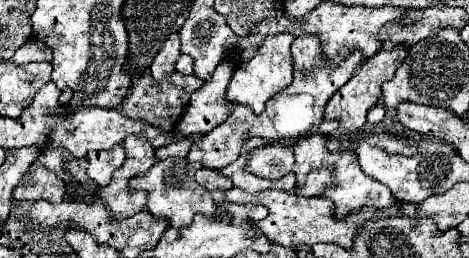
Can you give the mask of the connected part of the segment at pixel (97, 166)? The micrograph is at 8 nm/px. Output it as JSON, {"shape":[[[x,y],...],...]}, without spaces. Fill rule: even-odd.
{"shape":[[[117,144],[109,152],[89,152],[87,154],[89,166],[87,166],[87,176],[97,184],[97,186],[107,186],[111,182],[111,174],[121,168],[125,162],[125,150],[123,144]]]}

